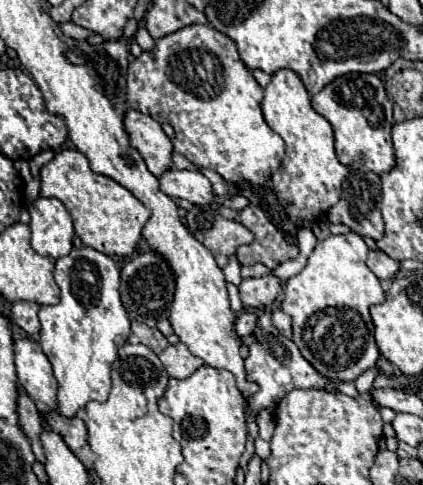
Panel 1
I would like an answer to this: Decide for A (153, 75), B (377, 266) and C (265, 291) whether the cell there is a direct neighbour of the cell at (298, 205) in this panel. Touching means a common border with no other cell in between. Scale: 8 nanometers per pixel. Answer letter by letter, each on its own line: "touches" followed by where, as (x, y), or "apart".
A: touches (274, 132)
B: apart
C: apart

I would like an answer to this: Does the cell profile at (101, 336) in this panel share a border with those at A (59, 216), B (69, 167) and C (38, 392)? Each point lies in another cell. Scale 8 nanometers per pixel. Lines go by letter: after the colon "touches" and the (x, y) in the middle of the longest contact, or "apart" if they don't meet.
A: touches (65, 254)
B: touches (98, 250)
C: touches (52, 372)

